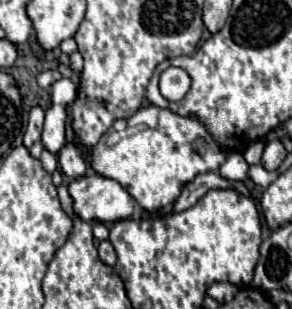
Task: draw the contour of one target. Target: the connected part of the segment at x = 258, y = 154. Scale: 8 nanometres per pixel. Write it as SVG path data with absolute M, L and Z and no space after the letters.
M262 140L251 143L244 152L244 158L249 165L260 164L265 144Z

